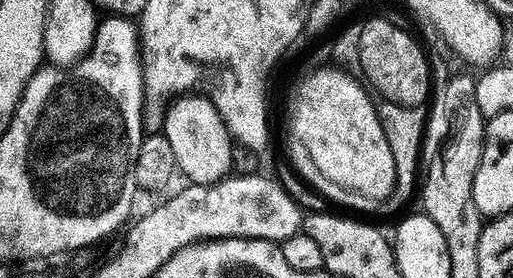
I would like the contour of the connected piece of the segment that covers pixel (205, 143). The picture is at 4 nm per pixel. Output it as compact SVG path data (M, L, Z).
M201 94L179 95L172 106L165 109L162 133L174 152L177 169L196 186L221 182L231 173L234 140L216 106Z

